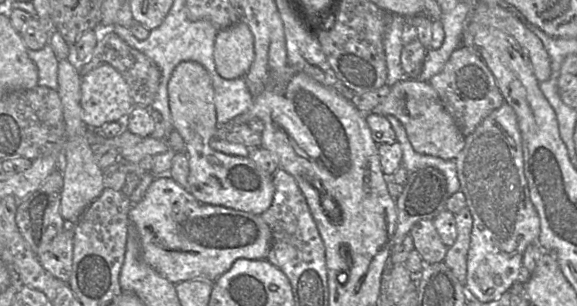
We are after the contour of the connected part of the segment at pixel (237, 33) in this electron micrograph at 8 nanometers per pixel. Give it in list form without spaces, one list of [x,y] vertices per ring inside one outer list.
[[[244,20],[218,31],[213,58],[222,78],[231,80],[244,77],[254,56],[254,37]]]

